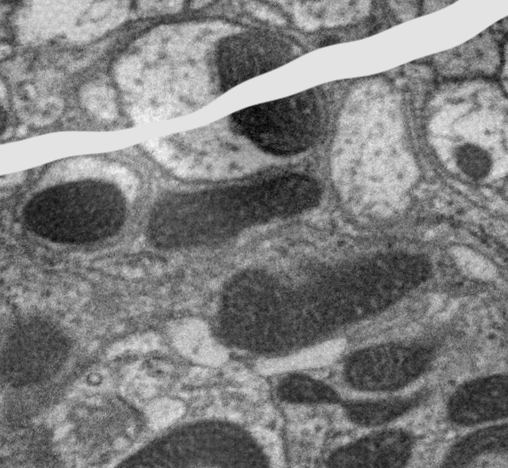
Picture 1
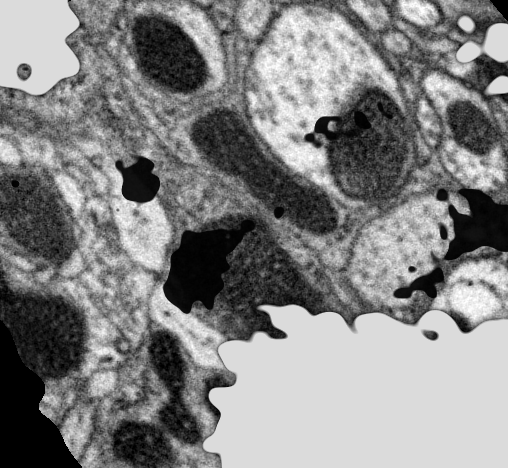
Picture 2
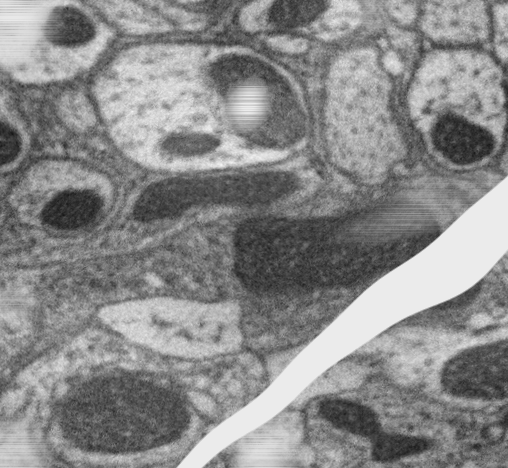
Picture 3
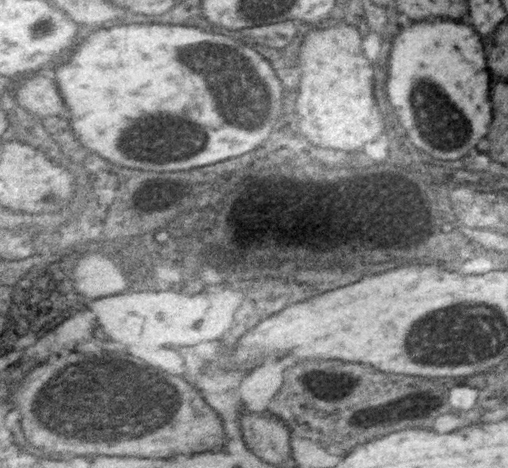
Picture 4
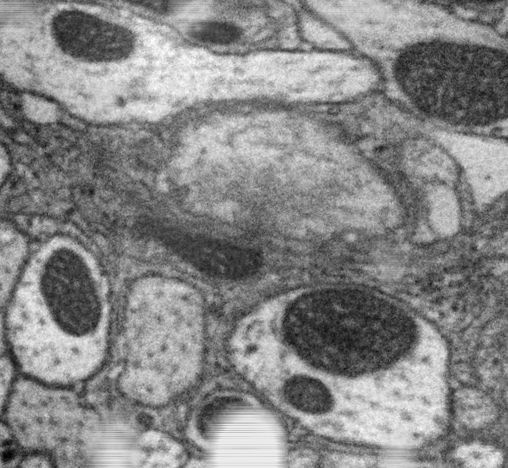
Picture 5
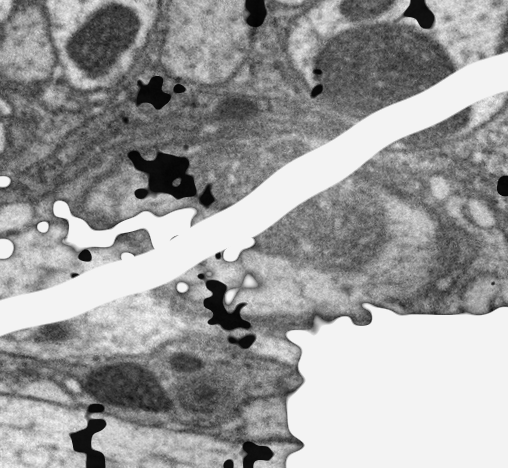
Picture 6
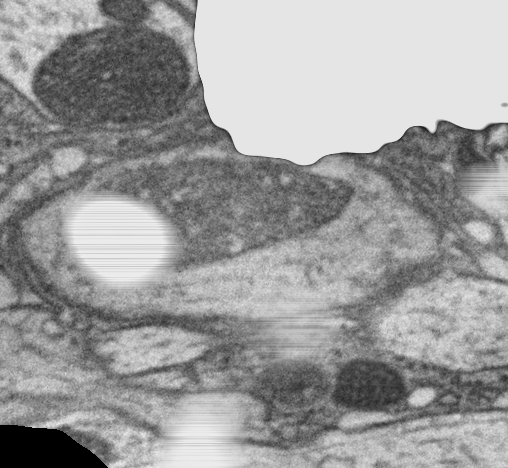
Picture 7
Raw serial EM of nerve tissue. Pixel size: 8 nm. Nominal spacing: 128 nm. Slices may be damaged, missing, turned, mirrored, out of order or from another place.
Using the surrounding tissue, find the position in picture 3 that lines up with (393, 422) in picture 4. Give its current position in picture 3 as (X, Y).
(424, 458)

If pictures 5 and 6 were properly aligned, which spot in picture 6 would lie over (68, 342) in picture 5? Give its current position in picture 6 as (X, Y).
(107, 0)

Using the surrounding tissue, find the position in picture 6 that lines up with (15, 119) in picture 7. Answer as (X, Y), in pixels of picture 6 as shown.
(499, 141)

